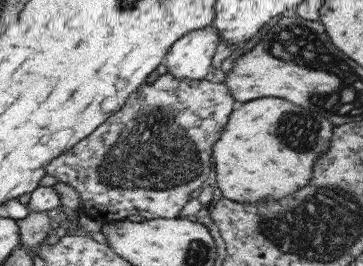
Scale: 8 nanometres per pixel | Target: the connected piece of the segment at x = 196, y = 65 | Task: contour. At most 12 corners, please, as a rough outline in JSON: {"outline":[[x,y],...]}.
{"outline":[[211,25],[185,33],[162,59],[177,80],[203,80],[218,42]]}

